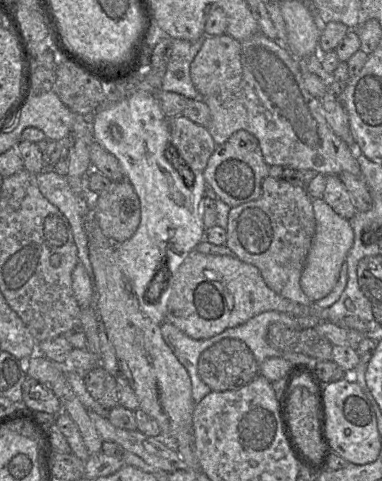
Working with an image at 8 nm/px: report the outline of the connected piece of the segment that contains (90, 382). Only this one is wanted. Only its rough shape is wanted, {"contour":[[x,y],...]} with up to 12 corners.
{"contour":[[97,365],[83,375],[106,410],[119,405],[115,376]]}

